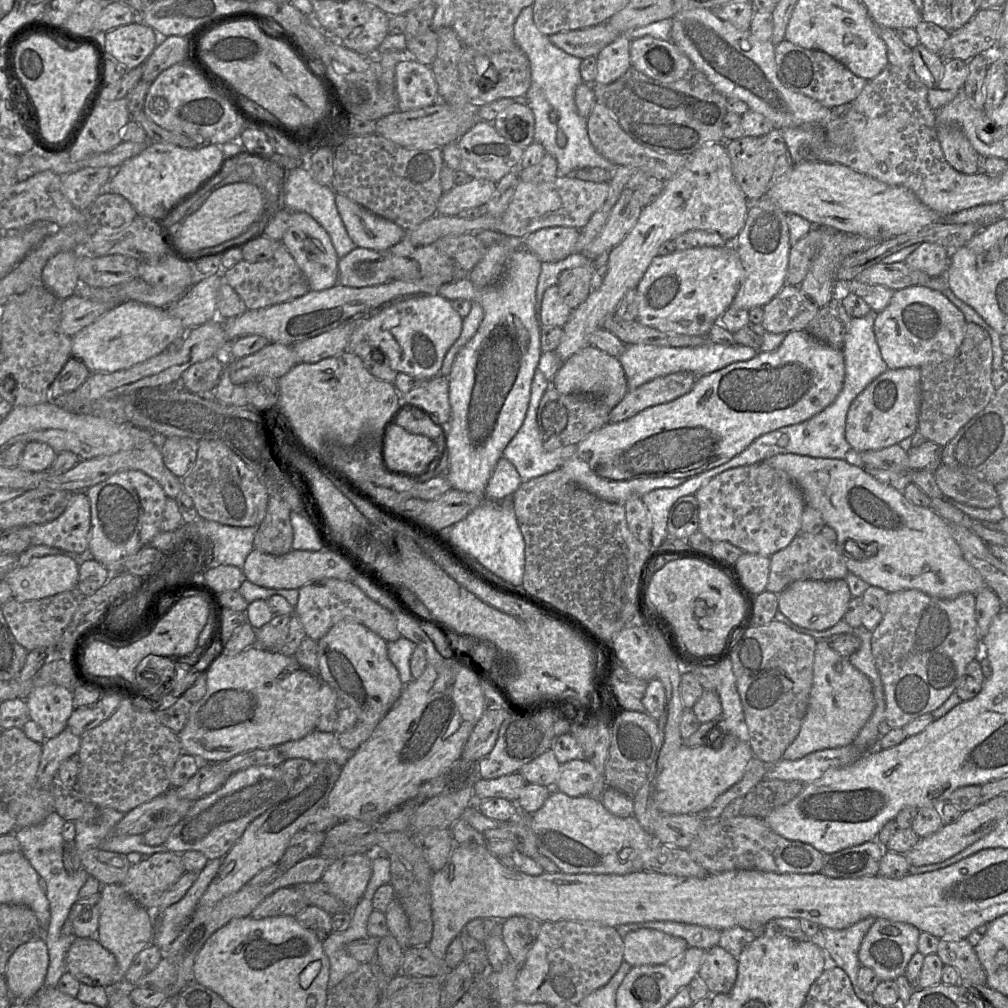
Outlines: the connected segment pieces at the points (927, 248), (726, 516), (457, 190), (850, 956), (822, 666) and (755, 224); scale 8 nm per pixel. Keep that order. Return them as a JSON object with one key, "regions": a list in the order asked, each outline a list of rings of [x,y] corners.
{"regions":[[[[922,242],[904,262],[930,277],[946,276],[950,264],[950,253],[951,251],[939,244]]],[[[765,462],[729,469],[714,477],[695,496],[699,506],[699,531],[712,542],[727,541],[744,553],[771,557],[787,547],[801,532],[802,514],[806,507],[801,489],[786,472]]],[[[472,178],[469,182],[455,185],[439,199],[437,214],[456,216],[460,211],[473,207],[483,208],[496,190],[496,182],[483,178]]],[[[869,917],[841,930],[820,928],[817,938],[809,938],[816,939],[825,950],[829,964],[838,966],[846,972],[854,993],[868,1007],[872,1007],[875,1001],[871,994],[862,991],[858,986],[857,977],[861,967],[858,951],[874,921],[875,918]]],[[[817,640],[813,684],[808,708],[796,739],[787,747],[782,759],[798,760],[810,753],[853,743],[875,708],[873,687],[868,677],[833,650],[826,641]]],[[[767,197],[751,202],[746,223],[733,242],[744,268],[744,278],[730,307],[746,310],[763,307],[786,285],[792,247],[787,213]]]]}

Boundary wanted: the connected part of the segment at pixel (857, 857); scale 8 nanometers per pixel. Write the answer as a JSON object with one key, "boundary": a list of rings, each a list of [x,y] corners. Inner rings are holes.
{"boundary":[[[869,841],[824,854],[824,864],[820,873],[831,878],[860,878],[878,874],[880,860],[885,847]]]}

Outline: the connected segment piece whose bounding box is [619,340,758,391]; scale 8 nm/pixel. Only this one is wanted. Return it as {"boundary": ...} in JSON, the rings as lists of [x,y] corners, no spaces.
{"boundary":[[[707,340],[705,343],[694,347],[665,347],[643,344],[626,344],[625,352],[619,357],[623,366],[628,391],[634,390],[642,384],[657,377],[668,374],[689,371],[698,377],[713,373],[734,362],[747,361],[754,358],[758,351],[754,348],[735,344],[732,346],[722,345]]]}

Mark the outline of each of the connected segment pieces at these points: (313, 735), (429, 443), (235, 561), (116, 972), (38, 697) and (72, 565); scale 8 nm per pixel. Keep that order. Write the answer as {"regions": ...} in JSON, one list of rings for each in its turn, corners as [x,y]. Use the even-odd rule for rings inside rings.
{"regions":[[[[313,730],[305,737],[288,741],[277,746],[285,759],[304,758],[313,763],[333,761],[343,766],[350,758],[352,751],[343,748],[336,732]]],[[[395,424],[386,434],[384,453],[391,468],[419,473],[438,455],[438,447],[429,437],[410,433]]],[[[198,516],[192,523],[183,523],[175,531],[160,531],[146,546],[164,552],[183,537],[198,534],[209,538],[213,544],[212,565],[232,565],[243,569],[247,556],[254,549],[258,527],[224,525]]],[[[94,937],[77,938],[66,954],[67,972],[80,983],[111,987],[120,983],[120,969],[113,953]]],[[[60,685],[35,687],[25,699],[30,719],[43,731],[46,739],[59,735],[74,711],[72,689]]],[[[55,554],[33,558],[27,566],[18,566],[5,581],[18,601],[37,600],[77,587],[79,565],[68,555]]]]}

